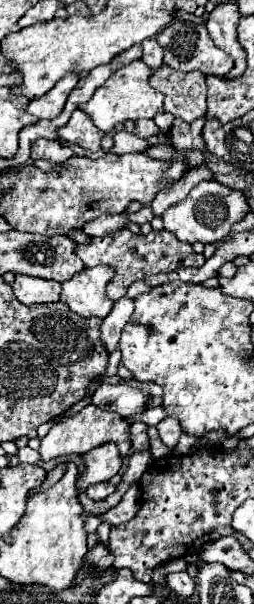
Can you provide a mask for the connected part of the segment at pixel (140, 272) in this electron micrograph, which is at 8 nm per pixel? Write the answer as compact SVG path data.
M128 228L120 230L120 232L114 232L114 234L108 234L104 238L92 238L92 244L78 246L78 256L82 258L86 268L106 264L106 266L112 266L116 270L114 280L106 288L106 294L112 300L120 300L126 294L126 290L128 290L128 286L132 282L148 280L154 274L172 272L176 268L202 266L206 262L204 254L196 254L190 244L174 240L174 236L170 232L166 232L166 230L162 230L162 232L152 230L150 236L134 236Z

